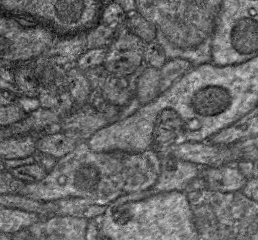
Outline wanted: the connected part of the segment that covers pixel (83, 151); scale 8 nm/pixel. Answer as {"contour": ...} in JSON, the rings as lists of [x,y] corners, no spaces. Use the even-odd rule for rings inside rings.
{"contour":[[[79,141],[70,153],[56,160],[54,168],[42,180],[26,183],[18,193],[42,202],[82,197],[108,206],[119,196],[151,188],[160,174],[161,160],[154,147],[141,153],[94,152],[87,145],[87,141]]]}

